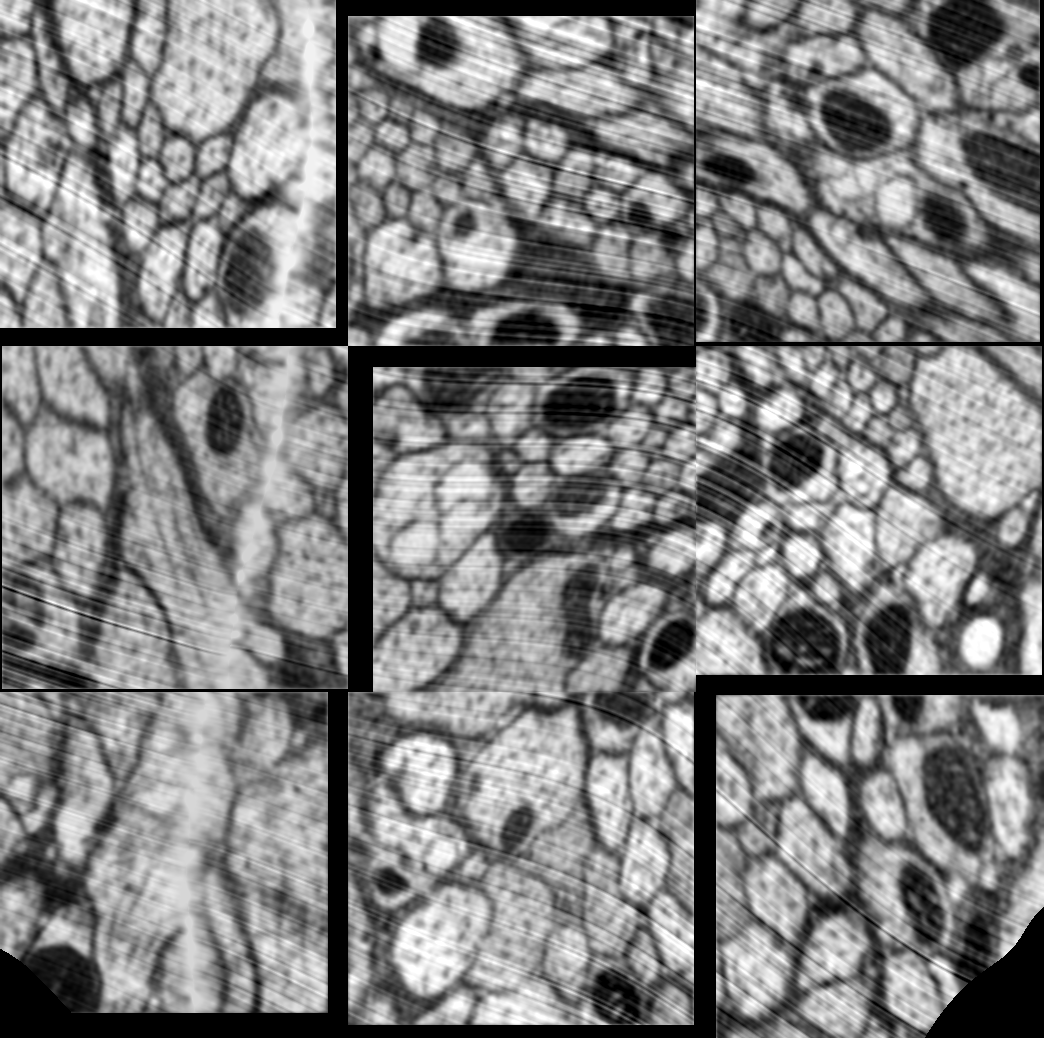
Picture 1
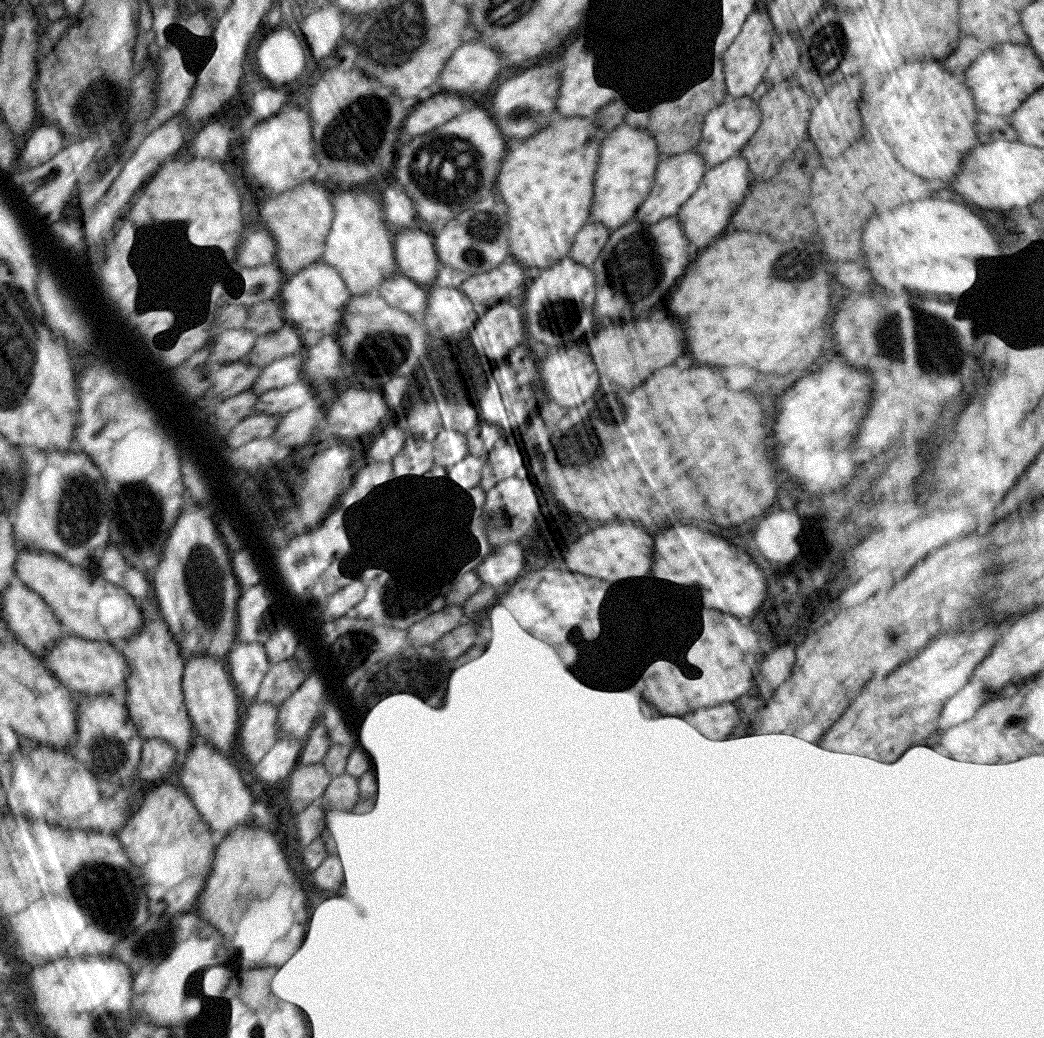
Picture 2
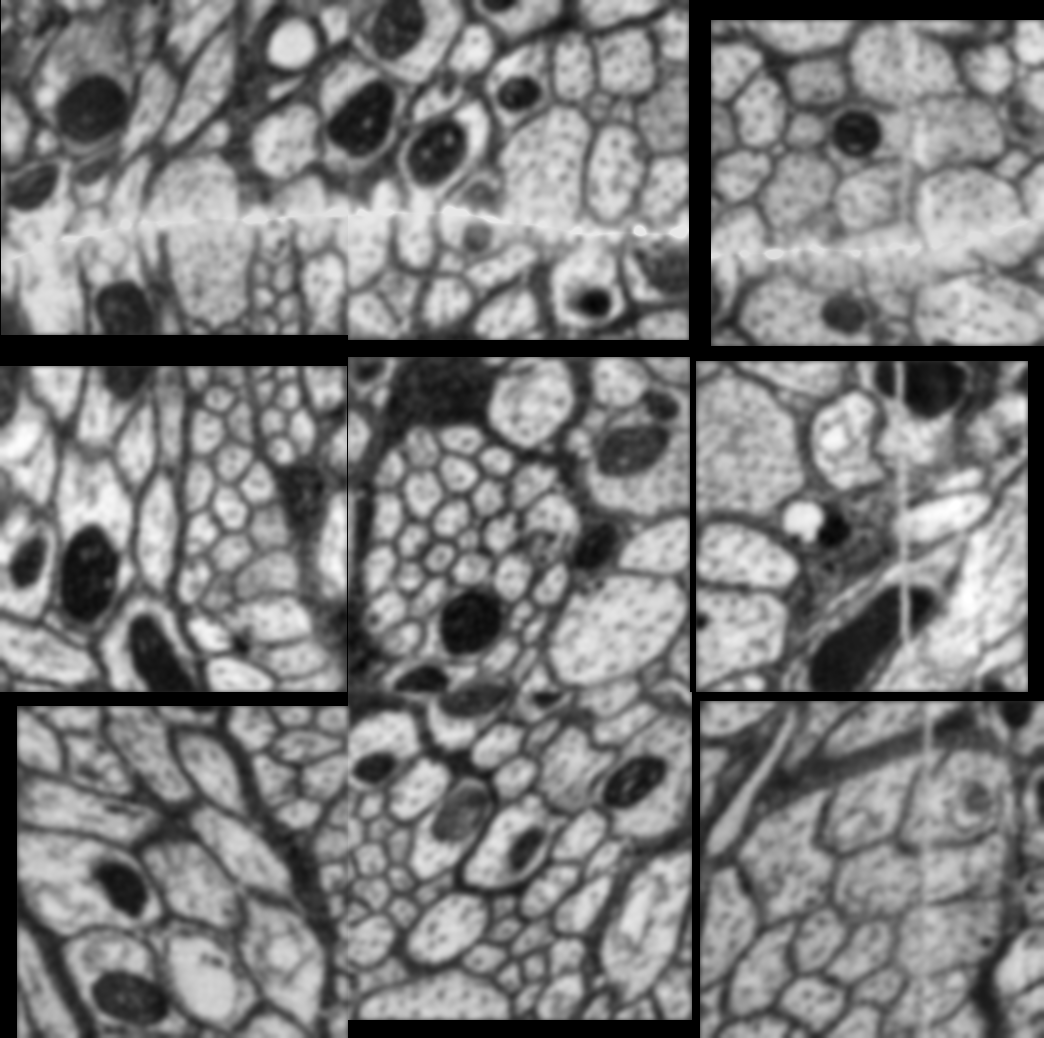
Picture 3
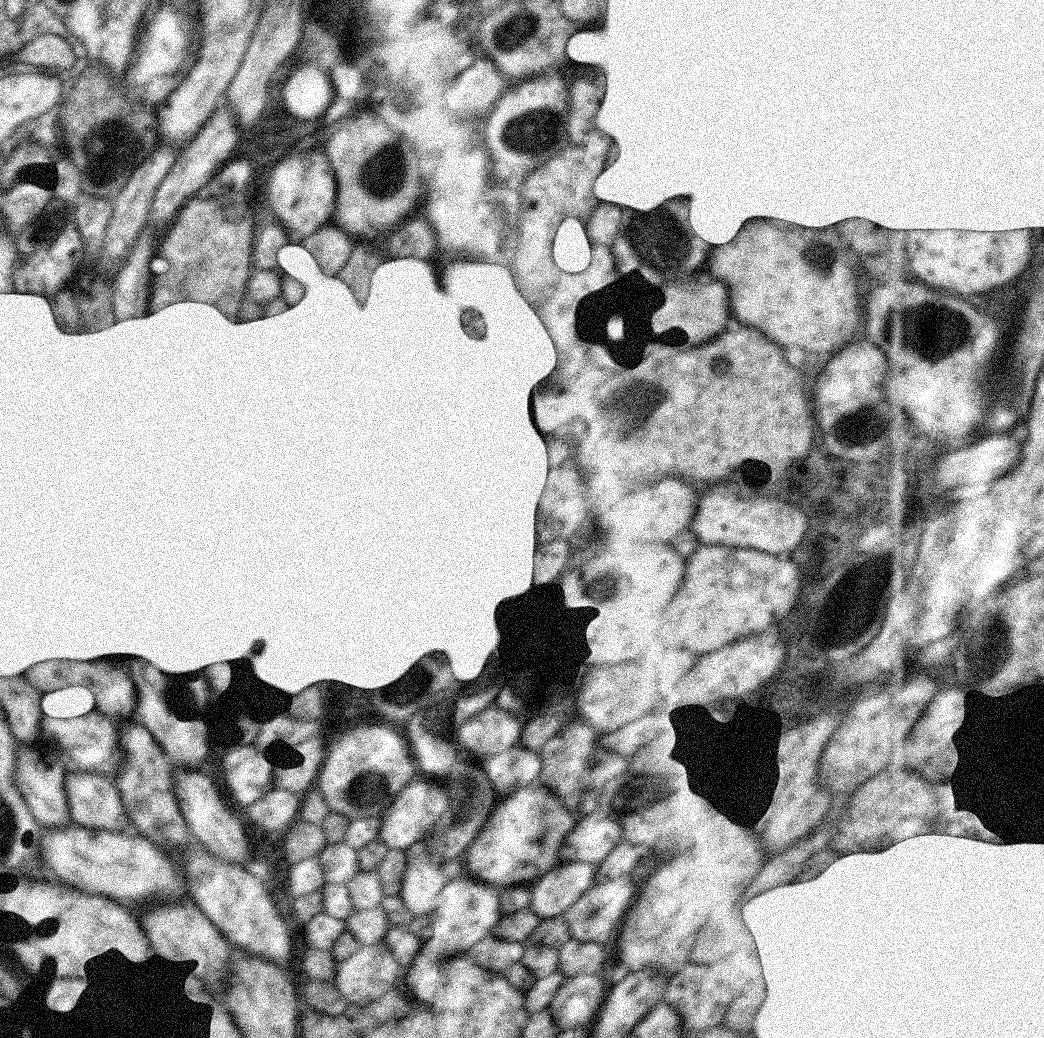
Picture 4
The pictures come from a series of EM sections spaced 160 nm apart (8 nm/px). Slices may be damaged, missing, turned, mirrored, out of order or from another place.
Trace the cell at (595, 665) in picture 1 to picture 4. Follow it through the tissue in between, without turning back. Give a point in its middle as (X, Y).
(680, 315)

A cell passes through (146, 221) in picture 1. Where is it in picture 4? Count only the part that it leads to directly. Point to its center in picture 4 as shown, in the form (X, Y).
(576, 960)

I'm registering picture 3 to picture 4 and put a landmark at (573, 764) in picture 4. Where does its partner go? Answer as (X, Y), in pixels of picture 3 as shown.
(580, 756)

